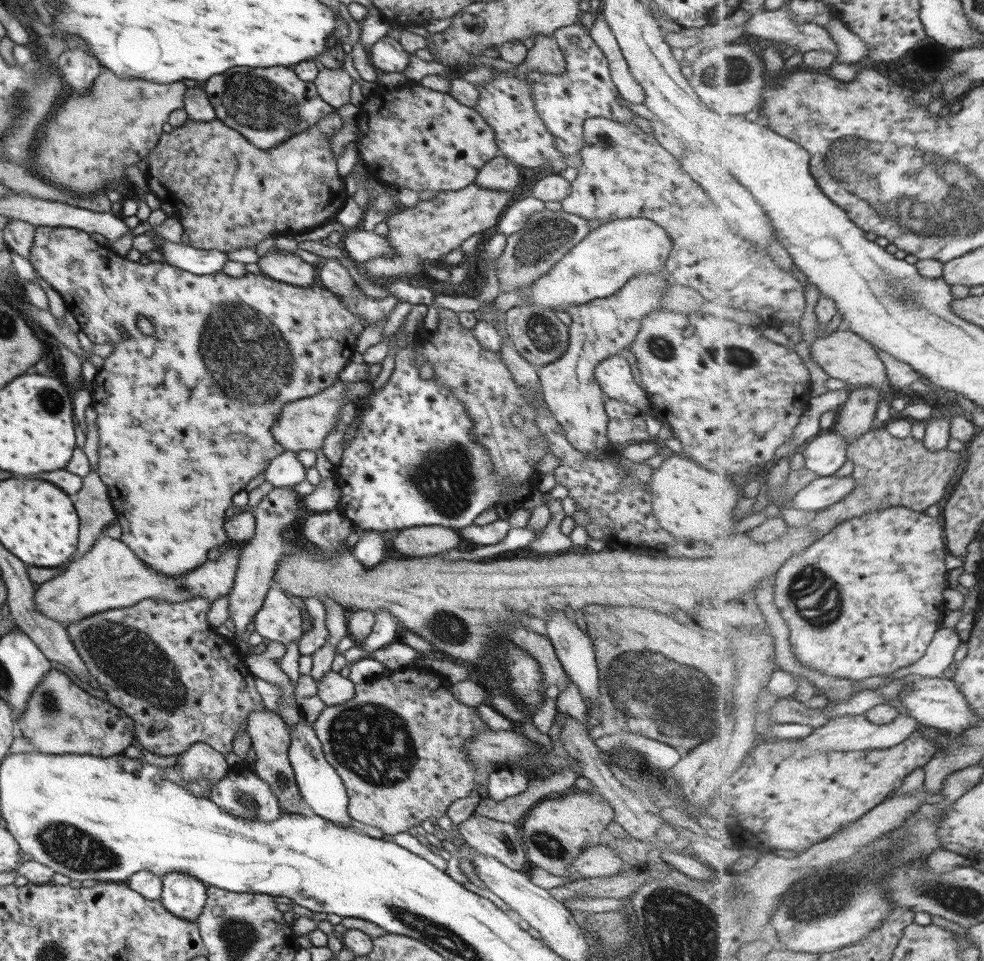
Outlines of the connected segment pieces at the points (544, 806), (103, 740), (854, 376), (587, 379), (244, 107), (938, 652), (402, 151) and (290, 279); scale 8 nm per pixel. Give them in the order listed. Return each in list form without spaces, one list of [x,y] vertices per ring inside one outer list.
[[[595,790],[583,792],[581,794],[569,794],[556,797],[554,800],[545,799],[538,804],[534,804],[524,819],[519,823],[521,837],[525,844],[527,860],[538,868],[544,868],[556,876],[567,876],[567,868],[573,864],[586,849],[603,842],[606,836],[606,827],[614,818],[615,812],[612,805]]]
[[[50,669],[42,683],[34,689],[26,711],[17,718],[22,736],[33,744],[34,750],[46,754],[91,754],[108,758],[122,754],[132,744],[134,719],[117,706],[101,701],[76,686],[69,676],[58,669]]]
[[[836,331],[826,337],[818,337],[811,345],[812,358],[832,377],[848,382],[855,388],[874,386],[888,390],[890,388],[889,372],[881,352],[861,334],[852,331]]]
[[[664,270],[664,272],[669,273],[670,276],[667,277],[662,273],[636,273],[612,296],[596,299],[588,304],[580,304],[580,306],[570,306],[568,314],[572,324],[569,325],[569,343],[565,353],[554,362],[542,365],[537,370],[543,400],[547,403],[547,408],[553,412],[557,423],[563,426],[568,442],[571,442],[572,446],[582,454],[592,455],[594,450],[604,451],[610,444],[607,437],[609,418],[605,411],[605,399],[607,397],[596,382],[595,368],[609,356],[623,355],[634,342],[641,328],[642,319],[652,312],[664,310],[661,308],[661,300],[664,298],[665,290],[674,283],[672,273],[668,270]]]
[[[230,68],[202,83],[216,119],[221,120],[254,146],[270,150],[287,138],[310,128],[336,108],[320,98],[316,85],[298,78],[292,68]]]
[[[944,626],[937,632],[937,637],[933,640],[926,657],[922,658],[917,665],[908,666],[903,674],[929,678],[943,678],[950,675],[954,669],[960,644],[962,644],[962,638],[956,627]]]
[[[417,82],[417,84],[414,84],[411,88],[408,86],[408,88],[402,88],[397,91],[390,91],[378,87],[360,106],[360,116],[358,116],[356,122],[360,127],[360,136],[358,136],[356,140],[357,150],[364,158],[367,176],[378,182],[389,184],[389,186],[397,189],[405,188],[414,190],[416,193],[420,193],[422,190],[437,190],[439,192],[458,191],[473,185],[474,179],[478,177],[478,172],[484,167],[484,164],[500,155],[495,130],[491,128],[485,121],[485,118],[482,118],[482,115],[476,109],[458,102],[458,99],[455,99],[450,93],[438,92],[437,90],[426,88],[425,86],[422,86],[420,82]]]
[[[277,248],[260,257],[258,264],[266,277],[302,288],[314,284],[318,274],[317,267],[289,252],[279,254]]]

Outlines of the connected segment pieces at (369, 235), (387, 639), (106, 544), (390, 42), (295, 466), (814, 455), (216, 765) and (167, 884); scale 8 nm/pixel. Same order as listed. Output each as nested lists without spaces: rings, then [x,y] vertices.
[[[357,227],[354,229],[347,228],[342,238],[342,248],[348,251],[349,258],[358,264],[373,258],[392,257],[394,255],[392,244],[384,236]]]
[[[380,609],[374,613],[375,625],[372,632],[359,643],[362,651],[367,651],[370,655],[372,652],[384,649],[394,641],[400,640],[397,634],[401,634],[400,624],[390,611]]]
[[[106,534],[97,538],[94,548],[86,552],[86,556],[74,560],[72,566],[65,566],[58,576],[42,583],[35,590],[33,606],[65,628],[94,614],[134,606],[146,599],[182,602],[194,597],[206,597],[213,602],[231,591],[239,556],[244,548],[232,544],[232,547],[220,553],[218,559],[207,559],[204,564],[186,574],[166,576],[146,566],[120,539],[112,539]]]
[[[389,34],[375,42],[368,55],[380,73],[402,72],[410,64],[409,52],[404,50],[399,38],[390,37]]]
[[[284,450],[280,457],[270,461],[264,472],[265,481],[276,488],[294,487],[304,481],[307,470],[297,460],[297,455],[294,451]]]
[[[834,430],[815,437],[804,448],[805,467],[821,477],[834,476],[849,462],[847,438]]]
[[[194,743],[180,756],[176,766],[181,770],[184,782],[208,779],[210,784],[216,784],[230,770],[225,755],[206,743]]]
[[[176,871],[165,874],[161,879],[160,902],[178,918],[196,923],[207,899],[205,884],[195,876]]]

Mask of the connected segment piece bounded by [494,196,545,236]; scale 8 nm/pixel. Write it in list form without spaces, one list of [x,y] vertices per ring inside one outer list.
[[[532,196],[529,198],[514,199],[494,229],[497,234],[511,236],[522,230],[532,215],[544,211],[544,204],[544,202]]]

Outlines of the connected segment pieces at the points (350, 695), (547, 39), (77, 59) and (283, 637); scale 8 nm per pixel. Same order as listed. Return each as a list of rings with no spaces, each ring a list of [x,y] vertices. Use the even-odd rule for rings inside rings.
[[[330,670],[320,681],[316,681],[317,696],[326,706],[344,704],[354,699],[354,683],[352,678],[344,678],[338,672]]]
[[[538,35],[535,45],[527,52],[525,62],[506,70],[518,77],[533,70],[561,76],[565,71],[565,66],[565,58],[556,39],[550,35]]]
[[[65,49],[56,62],[57,72],[67,89],[72,88],[81,95],[89,91],[93,80],[101,73],[102,66],[84,49]]]
[[[276,586],[268,591],[254,617],[255,631],[265,641],[278,641],[288,648],[290,642],[298,642],[304,634],[297,600],[286,597]]]

